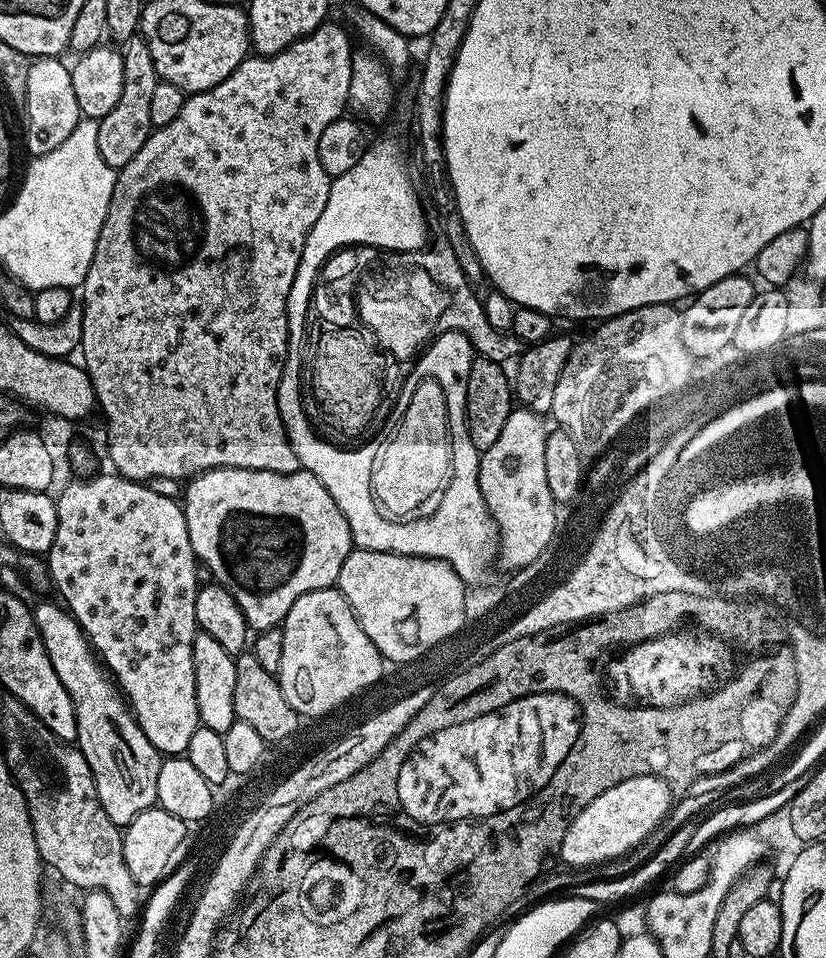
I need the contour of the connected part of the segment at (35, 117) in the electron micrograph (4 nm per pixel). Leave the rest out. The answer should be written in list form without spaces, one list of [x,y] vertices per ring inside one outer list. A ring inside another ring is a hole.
[[[41,56],[39,58],[33,59],[28,66],[28,73],[26,74],[26,98],[24,99],[22,105],[22,111],[28,115],[28,133],[25,134],[24,140],[28,143],[29,157],[35,158],[37,156],[45,156],[50,154],[52,150],[58,150],[58,146],[62,146],[62,142],[66,142],[66,138],[70,138],[70,134],[74,131],[74,126],[78,126],[78,122],[81,120],[81,114],[78,110],[78,98],[74,94],[74,82],[72,81],[72,69],[66,63],[63,64],[63,59],[57,58],[55,56]]]

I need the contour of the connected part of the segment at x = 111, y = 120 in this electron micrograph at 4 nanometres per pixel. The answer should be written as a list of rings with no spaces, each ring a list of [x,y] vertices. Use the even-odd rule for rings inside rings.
[[[137,34],[123,41],[122,51],[122,94],[118,106],[110,110],[98,121],[98,154],[106,161],[106,166],[122,169],[146,146],[146,138],[153,132],[150,122],[150,102],[154,95],[154,86],[158,82],[154,70],[154,58],[150,58],[150,46],[146,46],[143,36]]]

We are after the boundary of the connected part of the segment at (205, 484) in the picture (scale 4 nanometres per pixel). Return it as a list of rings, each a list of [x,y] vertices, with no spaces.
[[[211,468],[208,472],[202,472],[199,476],[193,476],[187,481],[188,489],[184,492],[182,507],[184,517],[186,518],[186,530],[190,534],[190,546],[194,550],[197,561],[201,565],[208,567],[208,572],[213,581],[222,585],[226,591],[238,602],[242,614],[246,618],[249,629],[256,632],[265,632],[268,628],[274,628],[283,625],[286,614],[302,594],[313,592],[319,588],[330,588],[336,584],[338,574],[342,570],[342,562],[354,550],[350,526],[346,518],[342,518],[342,510],[338,510],[338,502],[330,498],[330,490],[314,478],[314,474],[306,471],[292,472],[290,474],[278,474],[277,472],[267,472],[258,470],[252,472],[249,468]]]

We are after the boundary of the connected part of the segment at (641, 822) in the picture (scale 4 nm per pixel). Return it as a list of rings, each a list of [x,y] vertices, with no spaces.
[[[654,775],[628,778],[604,790],[575,819],[569,821],[558,853],[561,863],[576,868],[572,866],[590,866],[624,853],[627,855],[652,836],[650,834],[661,822],[672,802],[672,795],[674,792],[671,785]]]

